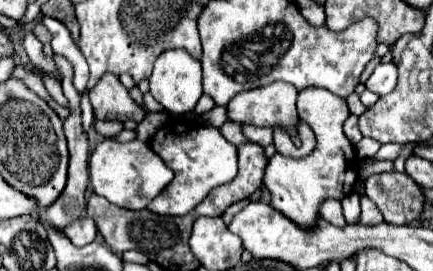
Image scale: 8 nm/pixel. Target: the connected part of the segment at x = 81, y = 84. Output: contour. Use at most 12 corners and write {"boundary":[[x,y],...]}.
{"boundary":[[43,16],[55,54],[75,68],[75,88],[87,92],[89,68],[63,22]]}

